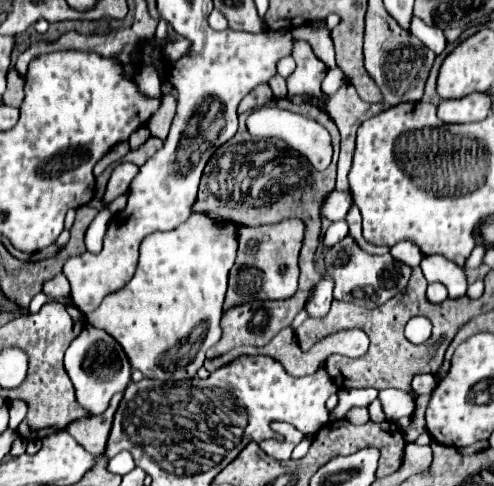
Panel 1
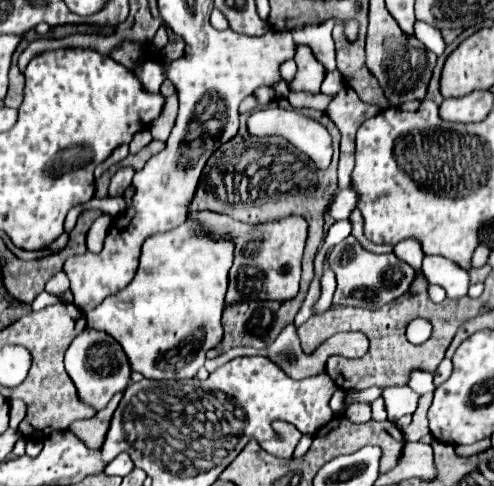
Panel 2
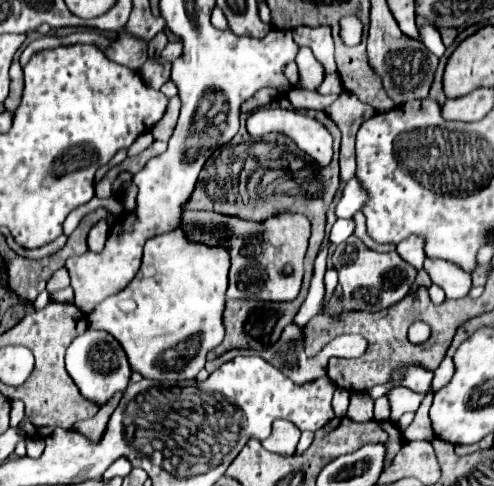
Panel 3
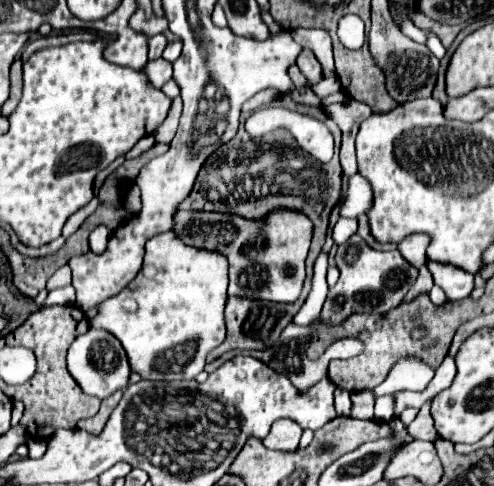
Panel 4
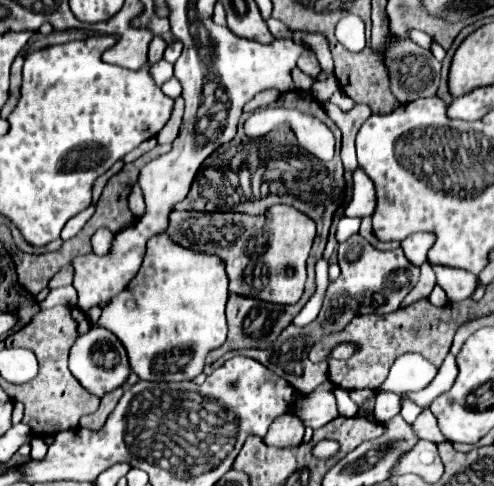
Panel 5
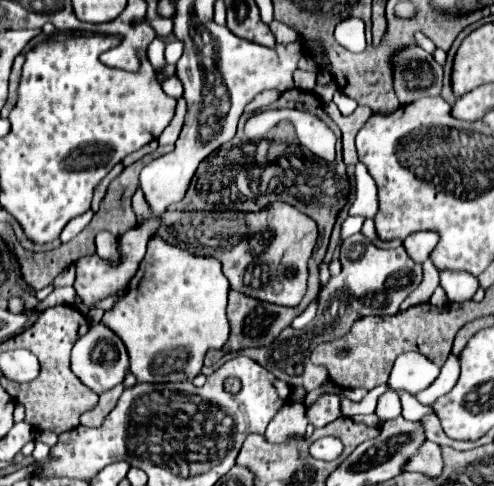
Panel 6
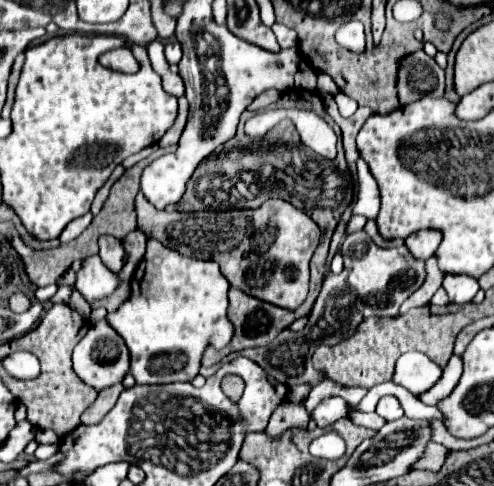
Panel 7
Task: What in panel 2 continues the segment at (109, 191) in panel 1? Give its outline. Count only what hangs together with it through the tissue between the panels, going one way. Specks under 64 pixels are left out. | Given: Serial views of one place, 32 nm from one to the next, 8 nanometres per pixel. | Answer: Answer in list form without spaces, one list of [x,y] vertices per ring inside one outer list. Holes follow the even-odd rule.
[[[122,166],[110,180],[110,188],[108,188],[108,196],[114,198],[114,196],[122,196],[126,192],[126,188],[130,186],[132,182],[132,176],[136,174],[136,170],[132,166]]]

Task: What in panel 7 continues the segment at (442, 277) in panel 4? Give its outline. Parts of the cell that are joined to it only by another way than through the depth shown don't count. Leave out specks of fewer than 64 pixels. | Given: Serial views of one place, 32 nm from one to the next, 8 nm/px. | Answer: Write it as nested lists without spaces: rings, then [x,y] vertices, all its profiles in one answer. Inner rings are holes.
[[[446,274],[444,280],[442,280],[442,288],[448,292],[448,298],[450,302],[456,302],[456,304],[466,304],[466,302],[472,302],[474,294],[478,292],[478,280],[472,278],[472,276],[452,276],[452,274]]]

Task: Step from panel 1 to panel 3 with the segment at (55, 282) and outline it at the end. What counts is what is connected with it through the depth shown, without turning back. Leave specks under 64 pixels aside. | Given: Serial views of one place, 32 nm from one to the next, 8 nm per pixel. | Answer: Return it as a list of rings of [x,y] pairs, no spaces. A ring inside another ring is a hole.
[[[58,270],[58,272],[48,280],[46,290],[48,290],[48,292],[56,292],[56,290],[62,290],[62,288],[68,288],[68,286],[70,286],[68,272],[66,272],[66,270]]]

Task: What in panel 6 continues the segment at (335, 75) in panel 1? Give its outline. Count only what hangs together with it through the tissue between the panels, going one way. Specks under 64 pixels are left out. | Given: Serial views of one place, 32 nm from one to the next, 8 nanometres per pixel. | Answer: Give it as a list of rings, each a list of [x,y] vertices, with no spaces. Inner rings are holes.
[[[332,80],[330,84],[316,84],[312,92],[314,92],[314,96],[316,96],[318,100],[322,100],[322,102],[326,104],[326,102],[332,100],[332,96],[334,96],[336,90],[338,90],[338,86],[336,86],[336,82]]]

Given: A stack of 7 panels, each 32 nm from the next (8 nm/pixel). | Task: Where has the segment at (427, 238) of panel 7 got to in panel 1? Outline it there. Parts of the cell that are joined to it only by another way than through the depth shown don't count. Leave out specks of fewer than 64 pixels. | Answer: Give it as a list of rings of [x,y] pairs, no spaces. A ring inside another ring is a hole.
[[[398,242],[396,246],[390,248],[390,254],[392,254],[392,258],[396,258],[396,260],[400,260],[400,262],[412,266],[412,268],[418,266],[420,260],[422,260],[420,248],[412,242]]]

